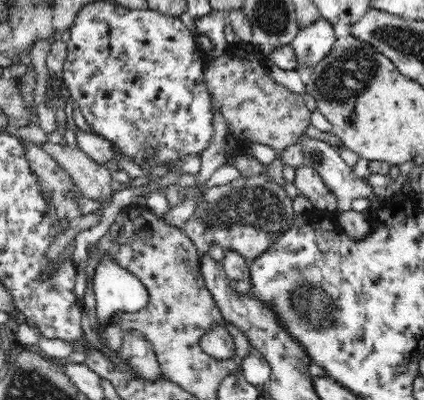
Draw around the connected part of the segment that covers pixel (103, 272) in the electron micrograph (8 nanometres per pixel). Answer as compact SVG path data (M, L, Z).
M101 254L92 287L100 326L107 326L116 312L138 312L149 303L149 293L139 277L125 270L110 254Z

